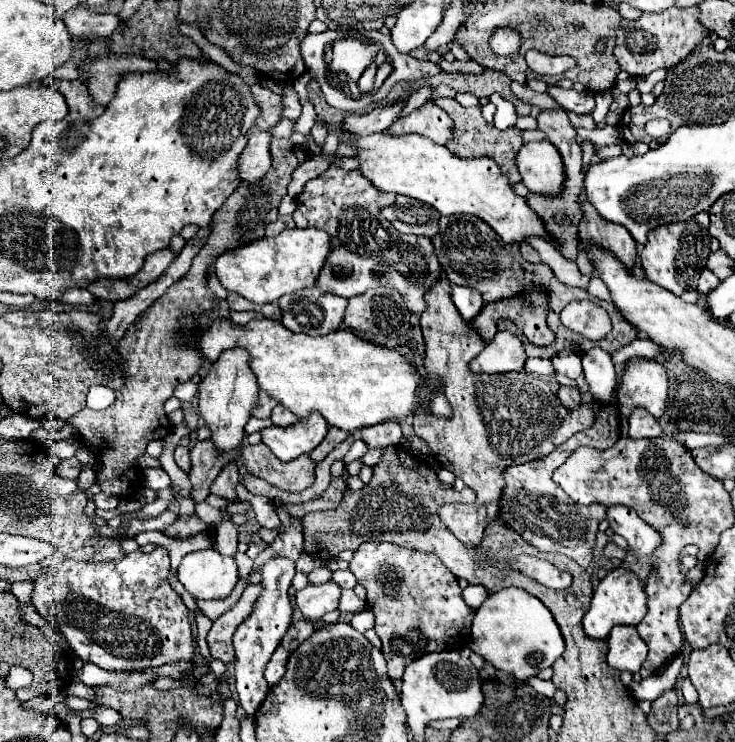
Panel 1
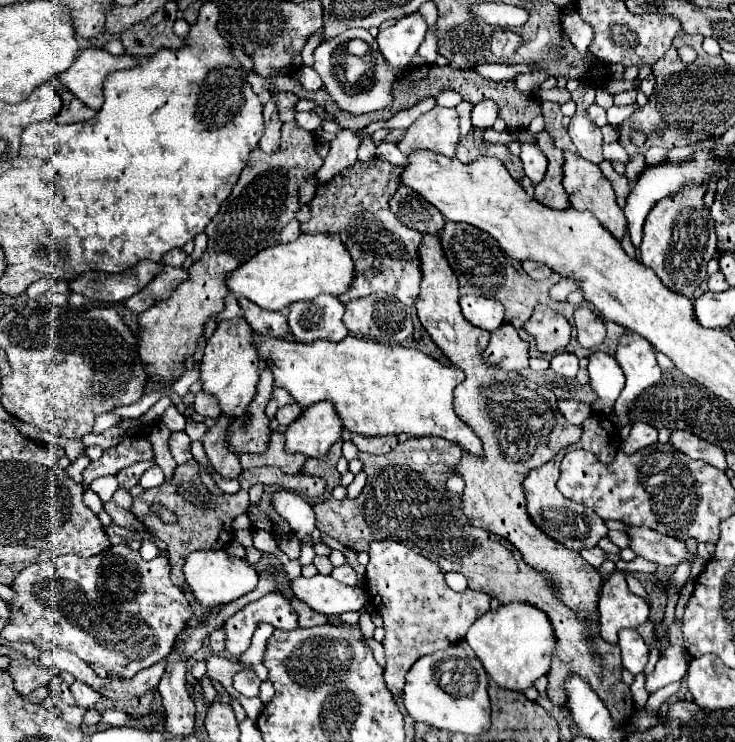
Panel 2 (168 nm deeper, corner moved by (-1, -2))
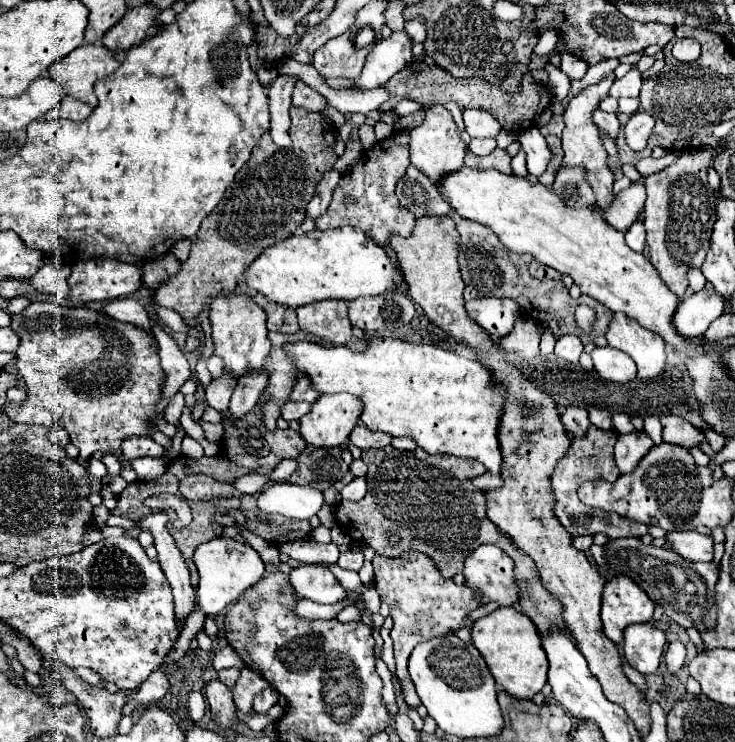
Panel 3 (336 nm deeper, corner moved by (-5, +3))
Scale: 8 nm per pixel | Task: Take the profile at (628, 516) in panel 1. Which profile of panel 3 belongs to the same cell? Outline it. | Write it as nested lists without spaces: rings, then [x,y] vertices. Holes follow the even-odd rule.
[[[670,531],[664,539],[674,553],[690,561],[710,561],[714,555],[714,541],[708,535],[700,535],[698,531]]]

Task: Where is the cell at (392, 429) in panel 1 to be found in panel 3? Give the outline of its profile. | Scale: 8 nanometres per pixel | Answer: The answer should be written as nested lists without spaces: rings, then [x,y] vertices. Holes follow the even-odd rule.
[[[362,423],[354,427],[354,431],[350,433],[350,443],[356,445],[358,449],[380,449],[390,445],[392,437],[378,433],[378,431],[370,431],[368,427],[364,427]]]

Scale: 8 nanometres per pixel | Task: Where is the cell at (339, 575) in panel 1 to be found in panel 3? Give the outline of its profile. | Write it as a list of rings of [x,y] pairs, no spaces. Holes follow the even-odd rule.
[[[346,551],[346,553],[340,553],[340,559],[338,559],[338,565],[350,571],[360,571],[362,563],[364,563],[362,551]]]

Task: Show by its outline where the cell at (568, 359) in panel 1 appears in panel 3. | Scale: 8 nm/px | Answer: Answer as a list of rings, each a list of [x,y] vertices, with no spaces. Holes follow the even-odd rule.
[[[564,335],[564,337],[560,337],[558,341],[556,341],[556,347],[554,347],[554,353],[558,355],[558,357],[562,357],[562,359],[566,359],[568,363],[578,363],[578,359],[580,359],[580,355],[582,355],[582,349],[584,349],[584,345],[582,345],[582,341],[578,339],[578,335]]]

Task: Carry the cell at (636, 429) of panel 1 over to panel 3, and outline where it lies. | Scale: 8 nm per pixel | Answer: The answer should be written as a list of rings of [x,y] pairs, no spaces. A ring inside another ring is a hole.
[[[632,431],[626,435],[618,435],[614,457],[620,473],[632,471],[638,465],[638,461],[650,451],[652,445],[654,441],[646,435],[646,431]]]

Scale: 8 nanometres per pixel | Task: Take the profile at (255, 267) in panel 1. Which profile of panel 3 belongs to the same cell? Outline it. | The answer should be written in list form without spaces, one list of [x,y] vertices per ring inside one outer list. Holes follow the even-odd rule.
[[[340,227],[340,229],[326,229],[326,231],[310,231],[310,233],[296,233],[284,243],[276,243],[260,255],[260,259],[254,259],[248,265],[248,271],[244,275],[246,285],[264,297],[272,299],[274,303],[280,303],[284,307],[302,307],[320,299],[346,299],[352,301],[356,297],[364,295],[380,295],[386,291],[396,289],[402,283],[402,271],[392,263],[392,259],[386,255],[386,251],[378,245],[374,245],[360,229],[356,227]]]

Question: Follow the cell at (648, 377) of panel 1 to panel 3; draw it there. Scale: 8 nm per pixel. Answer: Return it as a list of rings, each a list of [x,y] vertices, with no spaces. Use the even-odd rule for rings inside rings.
[[[616,313],[606,331],[608,345],[624,351],[638,367],[638,379],[650,379],[662,373],[666,361],[666,343],[660,335],[644,329],[640,323]]]

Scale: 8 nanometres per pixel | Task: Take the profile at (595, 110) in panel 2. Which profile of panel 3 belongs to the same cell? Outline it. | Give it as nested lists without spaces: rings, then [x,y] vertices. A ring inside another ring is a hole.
[[[598,107],[598,109],[592,113],[592,119],[594,119],[594,123],[596,123],[600,129],[604,129],[606,133],[610,133],[612,139],[616,139],[620,123],[618,123],[618,119],[616,119],[614,113],[606,113],[606,111],[602,111],[602,109]]]

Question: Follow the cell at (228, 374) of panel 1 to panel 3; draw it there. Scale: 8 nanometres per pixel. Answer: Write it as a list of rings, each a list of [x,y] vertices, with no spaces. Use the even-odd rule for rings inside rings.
[[[220,295],[210,303],[210,323],[212,323],[212,341],[214,355],[222,357],[224,367],[234,375],[242,377],[248,371],[260,371],[264,359],[270,353],[268,329],[264,309],[252,303],[248,295]]]

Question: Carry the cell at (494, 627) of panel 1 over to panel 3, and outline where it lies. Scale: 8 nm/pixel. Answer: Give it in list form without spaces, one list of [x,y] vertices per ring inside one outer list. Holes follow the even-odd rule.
[[[498,607],[472,627],[472,643],[490,667],[498,687],[518,699],[532,699],[546,685],[548,659],[540,647],[540,633],[528,615],[514,607]]]

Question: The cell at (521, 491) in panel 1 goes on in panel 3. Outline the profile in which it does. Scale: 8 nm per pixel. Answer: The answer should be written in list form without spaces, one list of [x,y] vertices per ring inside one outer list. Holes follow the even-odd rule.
[[[596,425],[588,427],[588,435],[584,435],[584,439],[574,439],[572,447],[568,449],[568,453],[558,459],[554,473],[550,475],[550,485],[552,485],[552,495],[554,495],[554,513],[558,517],[558,521],[562,525],[566,525],[568,533],[572,537],[580,537],[580,535],[596,535],[596,533],[604,533],[610,539],[618,539],[618,537],[640,537],[647,534],[647,525],[630,521],[630,519],[622,519],[620,515],[610,513],[606,519],[600,517],[594,509],[586,507],[584,503],[580,503],[576,489],[582,481],[586,479],[616,479],[620,475],[616,461],[614,461],[614,443],[616,443],[616,431],[602,431]]]

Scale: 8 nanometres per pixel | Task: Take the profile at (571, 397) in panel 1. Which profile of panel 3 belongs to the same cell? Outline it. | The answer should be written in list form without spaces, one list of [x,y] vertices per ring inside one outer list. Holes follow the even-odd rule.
[[[568,405],[562,413],[562,423],[566,427],[566,431],[574,437],[582,437],[590,425],[588,421],[588,411],[576,405]]]

